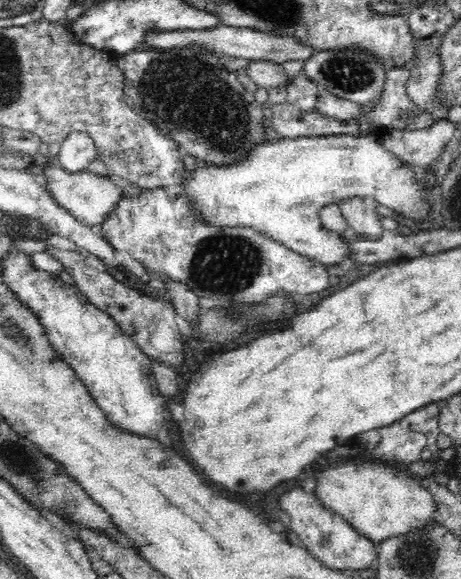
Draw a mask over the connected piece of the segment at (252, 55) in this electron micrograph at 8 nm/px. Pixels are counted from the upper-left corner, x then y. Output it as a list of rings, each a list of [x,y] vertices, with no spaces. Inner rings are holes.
[[[224,24],[218,28],[208,30],[151,30],[147,32],[144,43],[148,48],[162,51],[174,50],[174,48],[187,48],[188,46],[208,47],[216,54],[229,56],[230,58],[245,58],[251,61],[268,61],[282,64],[287,60],[306,61],[316,53],[315,48],[293,36],[278,36],[273,32],[262,32],[252,28],[236,28]]]

